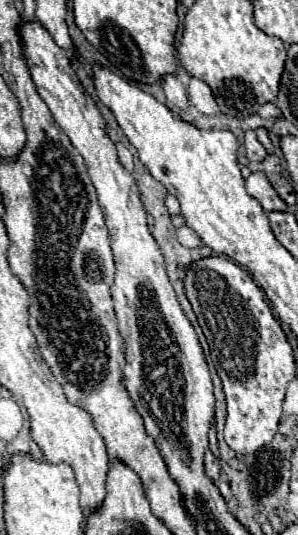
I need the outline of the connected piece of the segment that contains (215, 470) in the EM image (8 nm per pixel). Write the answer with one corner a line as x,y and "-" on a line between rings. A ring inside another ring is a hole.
207,451
207,457
205,457
205,469
207,469
207,475
213,479
213,481
219,481
219,475
221,475
221,465
219,465
219,459

